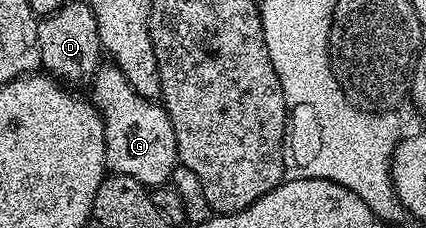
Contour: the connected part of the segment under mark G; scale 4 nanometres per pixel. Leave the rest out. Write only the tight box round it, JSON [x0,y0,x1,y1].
[93,66,179,189]

